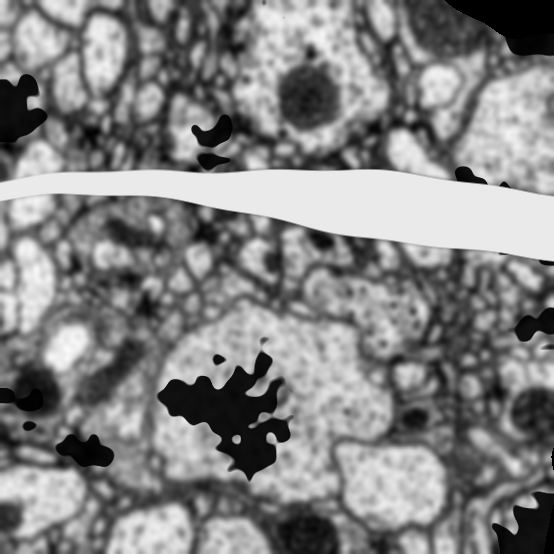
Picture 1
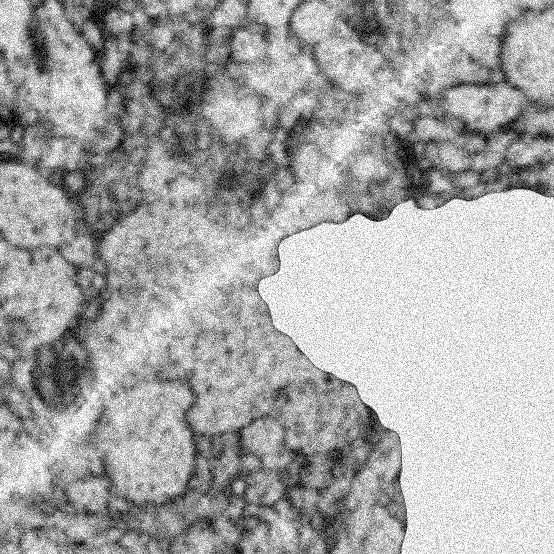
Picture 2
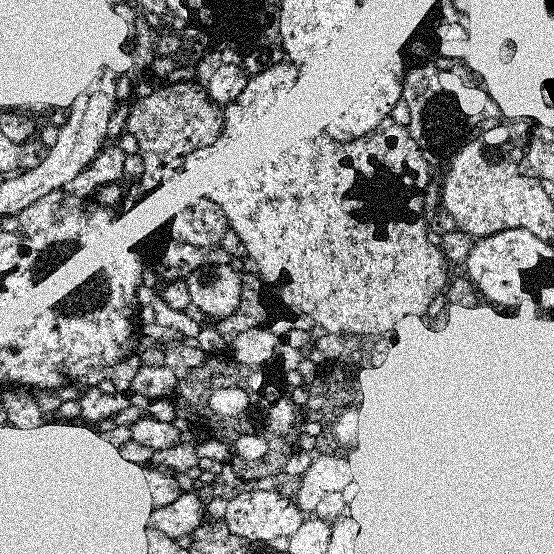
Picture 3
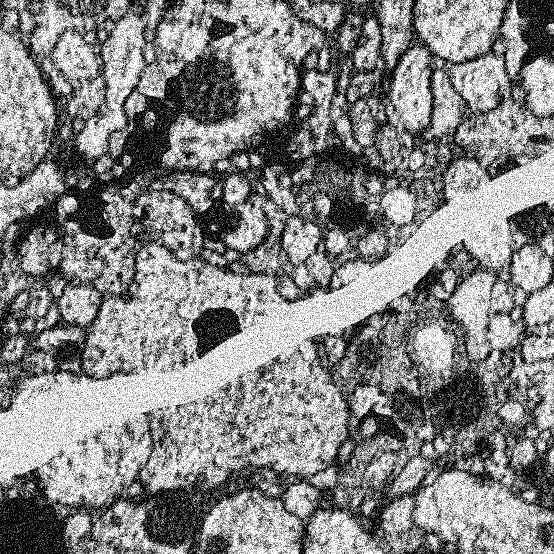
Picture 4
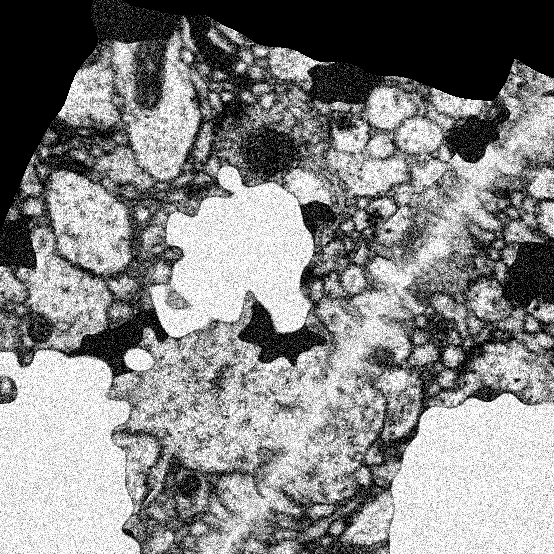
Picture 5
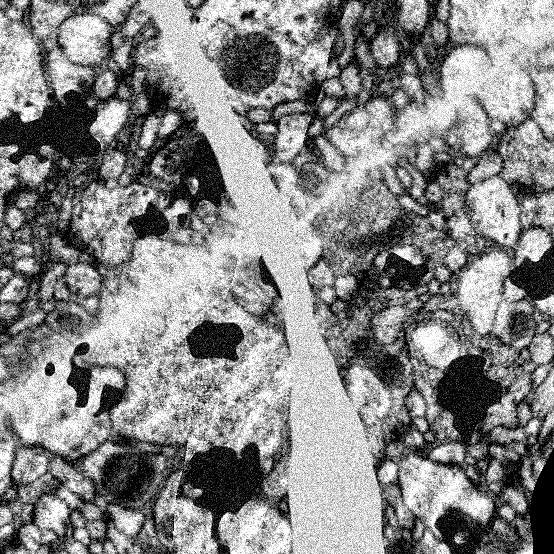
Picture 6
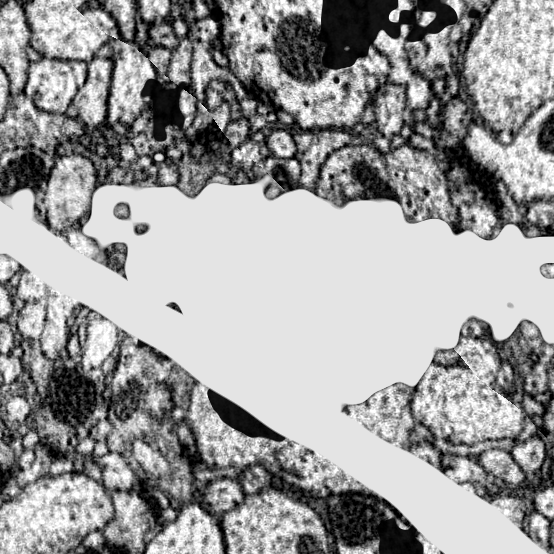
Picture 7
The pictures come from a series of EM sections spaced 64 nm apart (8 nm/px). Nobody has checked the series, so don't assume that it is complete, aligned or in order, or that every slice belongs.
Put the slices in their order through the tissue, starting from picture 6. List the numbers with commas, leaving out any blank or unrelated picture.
6, 1, 5, 3, 2, 4, 7

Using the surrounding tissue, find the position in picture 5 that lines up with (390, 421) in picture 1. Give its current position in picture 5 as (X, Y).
(193, 462)

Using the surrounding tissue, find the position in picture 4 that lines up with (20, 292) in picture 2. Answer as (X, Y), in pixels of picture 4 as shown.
(253, 551)

